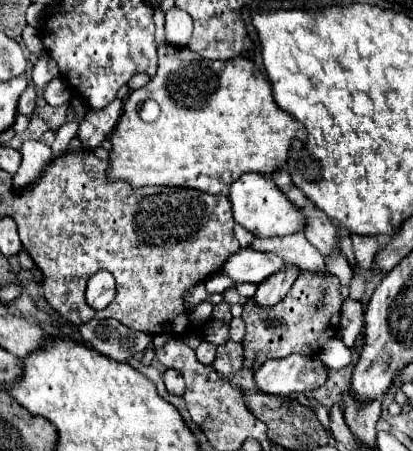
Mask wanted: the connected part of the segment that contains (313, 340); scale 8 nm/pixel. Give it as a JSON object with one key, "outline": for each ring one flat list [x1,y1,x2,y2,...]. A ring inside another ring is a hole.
{"outline":[[303,271,285,299,271,307,271,309,259,309,249,301,243,307,243,321,247,327,245,339,243,339,243,351,245,361,243,369,257,371,265,361,269,359,281,359,289,357,291,353,303,353,303,355,317,355,323,345,337,335,339,329,339,311,341,311,341,295,339,295,339,281,333,275,321,277,311,271],[327,291,325,305,319,307,317,301,321,299,321,293]]}

